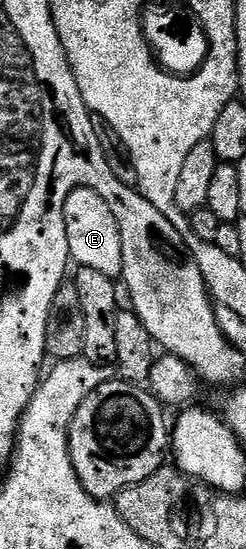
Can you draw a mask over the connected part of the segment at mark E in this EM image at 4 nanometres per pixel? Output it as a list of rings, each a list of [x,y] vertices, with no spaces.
[[[77,188],[69,195],[67,202],[63,206],[63,218],[67,222],[67,246],[69,247],[72,263],[83,268],[99,270],[99,274],[107,274],[114,278],[120,277],[120,272],[122,275],[127,264],[127,252],[123,247],[121,231],[115,222],[112,204],[103,202],[103,198],[99,198],[99,194],[95,194],[95,190]]]

